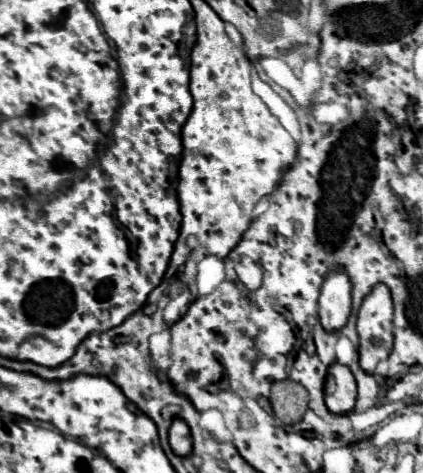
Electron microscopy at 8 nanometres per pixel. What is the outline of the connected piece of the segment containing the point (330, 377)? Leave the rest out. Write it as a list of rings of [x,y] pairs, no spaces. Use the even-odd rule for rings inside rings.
[[[333,362],[325,380],[325,404],[335,414],[349,414],[355,406],[357,384],[351,370],[345,364]]]

